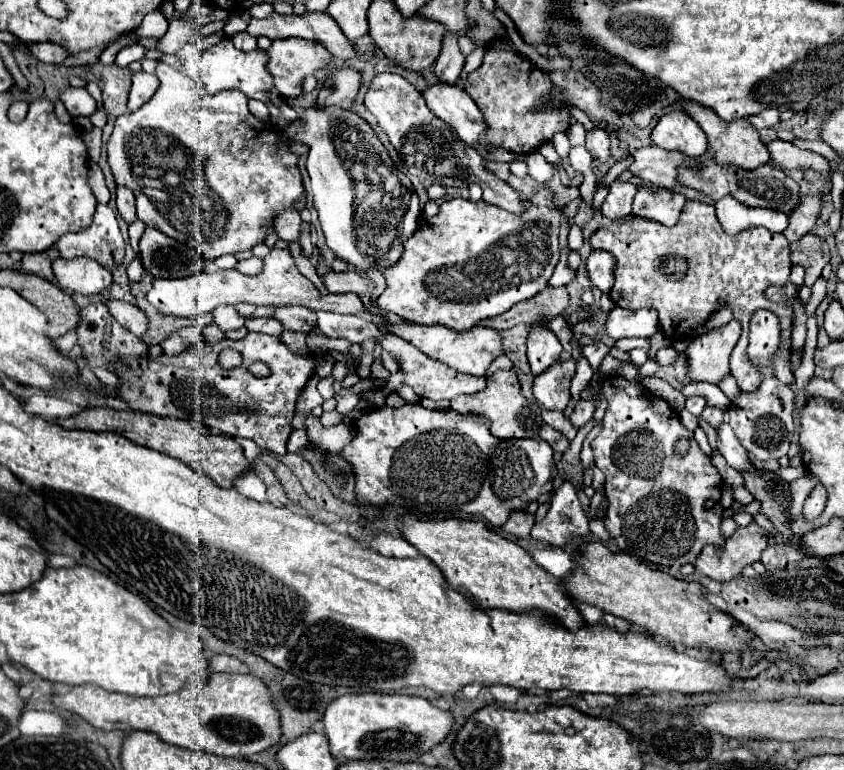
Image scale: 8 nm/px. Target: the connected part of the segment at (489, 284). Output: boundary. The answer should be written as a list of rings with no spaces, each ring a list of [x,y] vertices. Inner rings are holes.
[[[539,189],[539,193],[529,201],[523,201],[523,205],[527,205],[527,213],[519,217],[485,201],[473,203],[467,199],[451,199],[441,203],[439,213],[431,219],[423,219],[423,225],[419,225],[413,237],[405,241],[401,259],[391,269],[383,269],[387,287],[375,299],[377,307],[419,325],[441,323],[455,331],[465,331],[483,319],[501,315],[515,303],[527,301],[541,293],[559,261],[563,207],[553,201],[553,191],[549,189]]]

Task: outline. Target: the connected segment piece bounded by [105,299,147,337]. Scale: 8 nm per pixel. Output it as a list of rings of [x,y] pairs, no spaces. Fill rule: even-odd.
[[[109,299],[109,301],[105,301],[105,305],[107,305],[109,313],[115,317],[115,321],[119,321],[123,327],[127,327],[137,337],[143,337],[143,333],[147,331],[147,317],[137,305],[129,305],[129,303],[117,301],[117,299]]]

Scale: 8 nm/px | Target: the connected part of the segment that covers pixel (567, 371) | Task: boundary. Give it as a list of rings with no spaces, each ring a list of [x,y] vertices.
[[[559,361],[533,379],[533,395],[545,409],[563,411],[571,399],[569,383],[575,375],[575,361]]]

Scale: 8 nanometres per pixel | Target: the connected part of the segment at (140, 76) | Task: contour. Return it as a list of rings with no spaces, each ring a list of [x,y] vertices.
[[[139,71],[133,75],[133,85],[129,91],[129,111],[137,111],[141,105],[145,105],[159,87],[159,79],[153,73]]]

